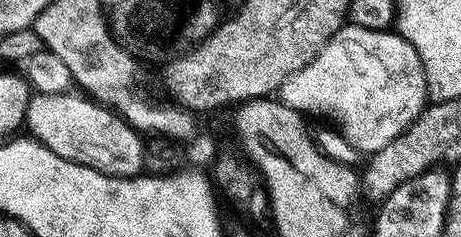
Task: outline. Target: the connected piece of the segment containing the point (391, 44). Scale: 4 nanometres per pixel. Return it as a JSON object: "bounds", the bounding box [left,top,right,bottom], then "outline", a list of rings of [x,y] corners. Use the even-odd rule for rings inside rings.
{"bounds":[278,25,430,157],"outline":[[[345,25],[332,38],[330,45],[326,45],[326,49],[322,49],[322,53],[318,53],[310,65],[306,65],[306,69],[294,73],[294,77],[282,85],[278,99],[305,117],[328,117],[332,122],[329,124],[335,124],[340,135],[346,137],[356,151],[368,157],[378,154],[396,138],[402,137],[430,103],[428,78],[414,45],[392,31],[371,31],[351,25]]]}

